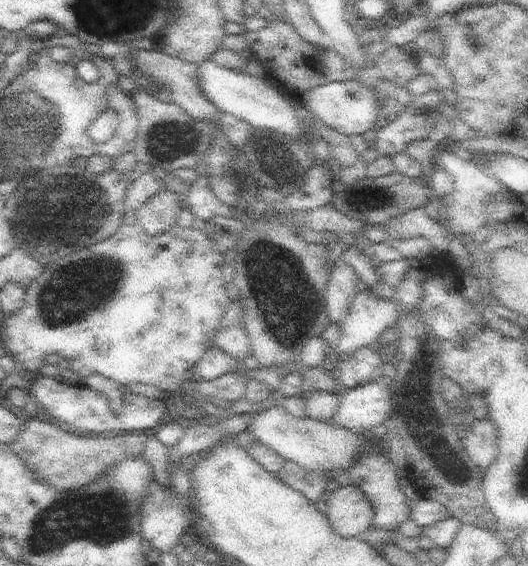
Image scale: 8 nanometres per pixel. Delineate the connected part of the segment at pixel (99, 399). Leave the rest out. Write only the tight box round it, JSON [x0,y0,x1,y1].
[30,375,168,435]

